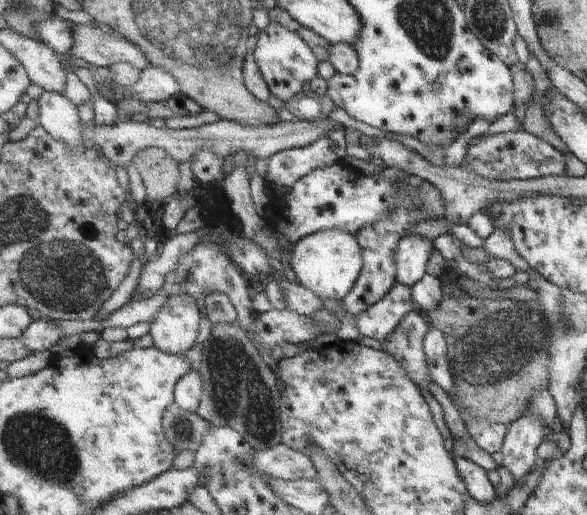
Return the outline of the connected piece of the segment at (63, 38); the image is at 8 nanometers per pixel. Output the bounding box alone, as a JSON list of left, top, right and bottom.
[36,19,75,55]

